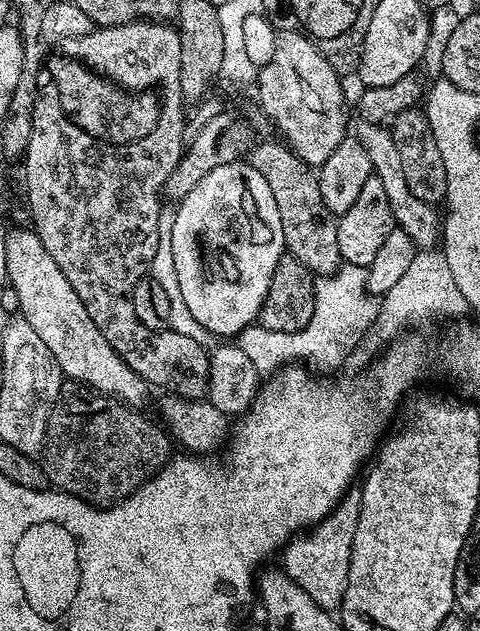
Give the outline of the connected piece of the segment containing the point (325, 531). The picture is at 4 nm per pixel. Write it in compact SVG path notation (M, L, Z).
M353 487L336 504L334 511L330 511L330 515L326 515L311 529L293 536L282 550L283 571L298 587L302 587L321 609L339 610L346 595L346 583L350 575L350 551L354 547L354 531L358 528L359 514L360 491L359 488Z

